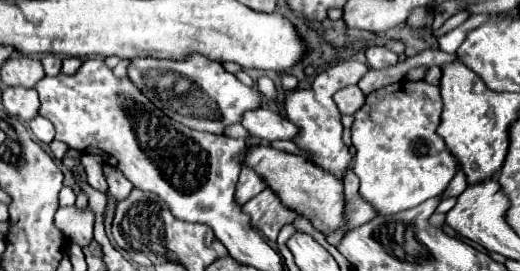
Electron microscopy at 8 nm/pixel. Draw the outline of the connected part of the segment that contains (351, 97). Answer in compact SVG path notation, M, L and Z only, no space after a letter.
M351 85L351 87L337 91L333 95L333 101L337 103L341 115L353 115L365 103L365 95L357 85Z

